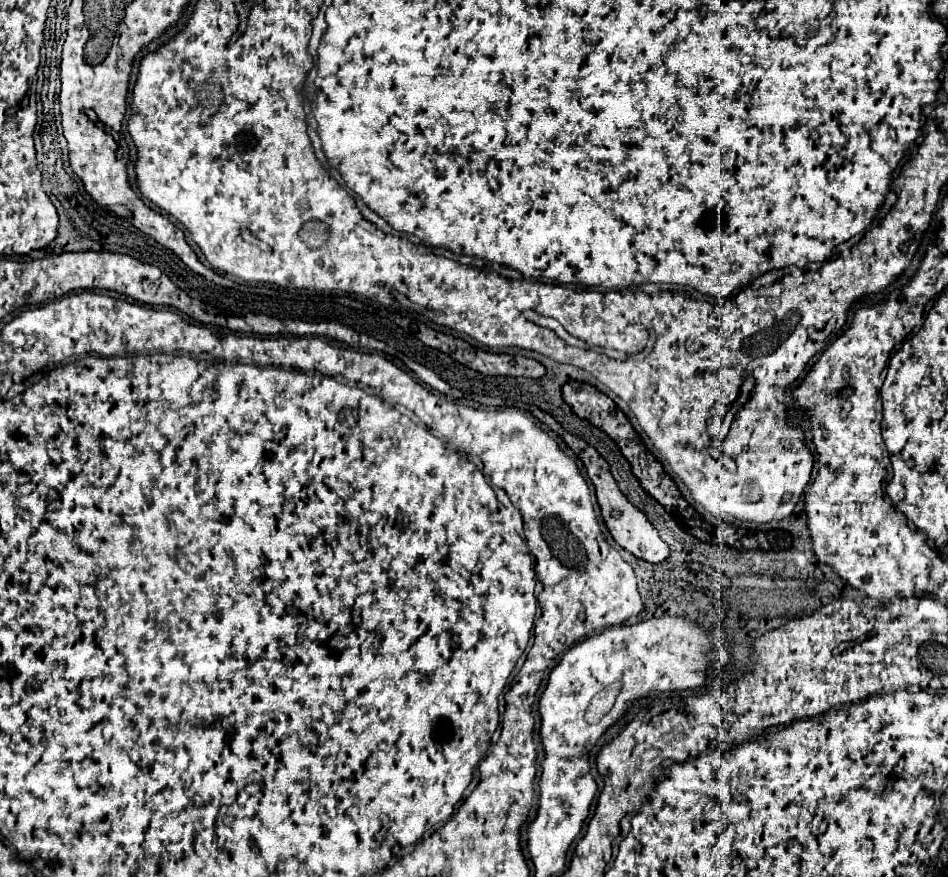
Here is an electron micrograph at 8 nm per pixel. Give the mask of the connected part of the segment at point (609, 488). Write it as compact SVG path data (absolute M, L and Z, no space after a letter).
M542 415L542 423L546 423L548 429L552 429L554 433L558 433L558 435L566 441L566 445L582 459L582 463L584 463L584 467L586 467L586 473L588 473L588 477L592 479L594 487L596 487L598 505L600 505L600 509L602 509L602 517L604 517L606 527L608 527L610 535L614 537L614 541L616 541L620 547L624 547L626 551L630 551L634 557L644 559L644 561L648 561L648 563L662 563L662 561L666 561L668 555L670 555L670 547L660 539L658 531L652 527L652 523L648 521L648 517L646 517L640 509L636 509L636 507L622 495L622 491L618 489L618 485L616 485L616 481L614 481L614 477L612 477L610 469L608 469L608 463L598 455L598 451L596 451L594 447L590 447L586 441L582 441L582 439L570 435L568 431L564 431L564 429L560 427L560 423L556 423L550 415Z

